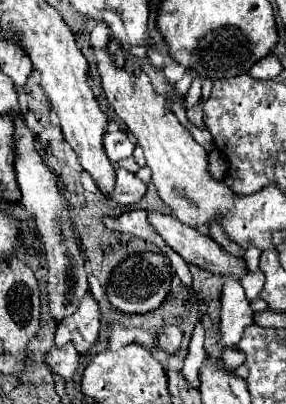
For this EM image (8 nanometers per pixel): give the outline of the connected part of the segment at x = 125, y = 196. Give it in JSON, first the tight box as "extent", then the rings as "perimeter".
{"extent":[112,169,146,205],"perimeter":[[[116,169],[116,187],[112,193],[112,201],[120,205],[136,205],[146,195],[146,183],[142,183],[134,173],[126,169]]]}

